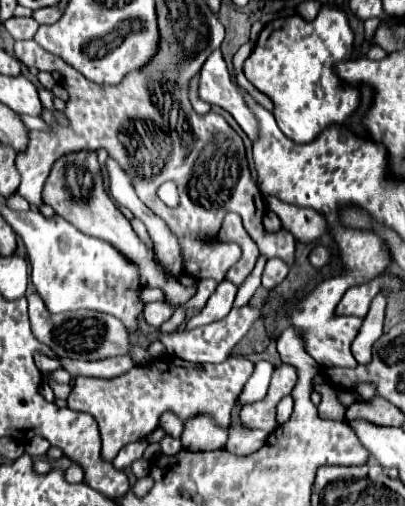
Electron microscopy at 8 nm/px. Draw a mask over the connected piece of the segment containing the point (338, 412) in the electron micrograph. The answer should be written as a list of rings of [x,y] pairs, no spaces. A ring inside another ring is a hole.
[[[315,385],[313,387],[321,395],[321,404],[318,406],[318,413],[325,419],[343,419],[345,417],[345,407],[339,405],[335,391],[329,385]]]

